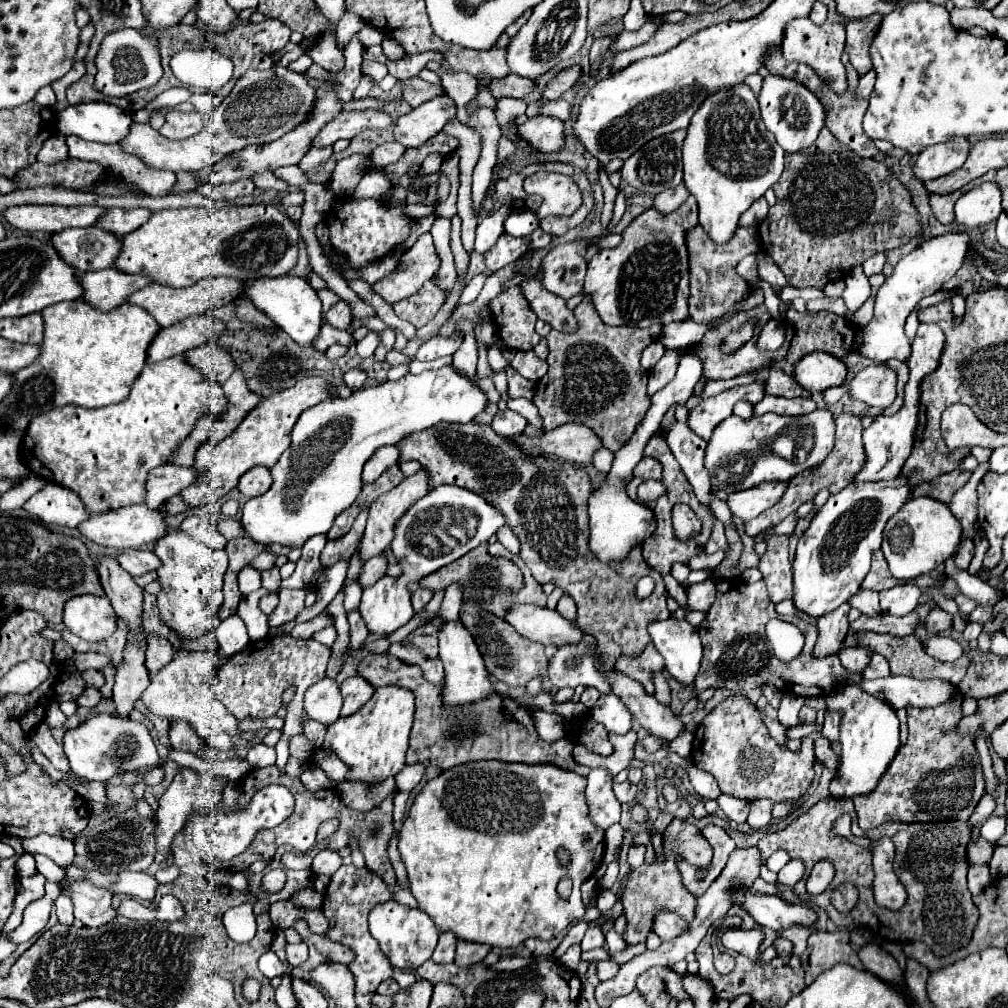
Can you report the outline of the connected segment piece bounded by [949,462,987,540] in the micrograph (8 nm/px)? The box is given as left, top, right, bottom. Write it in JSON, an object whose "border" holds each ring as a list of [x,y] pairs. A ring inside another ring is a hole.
{"border":[[[987,462],[977,466],[977,470],[973,472],[973,478],[961,490],[955,492],[955,496],[953,496],[951,504],[949,504],[951,512],[959,516],[959,522],[961,522],[961,528],[963,528],[961,540],[972,536],[975,537],[977,533],[977,494],[975,494],[975,488],[981,482],[981,478],[985,476],[985,472],[987,472]]]}

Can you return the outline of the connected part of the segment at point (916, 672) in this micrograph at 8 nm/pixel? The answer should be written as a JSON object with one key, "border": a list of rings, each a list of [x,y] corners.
{"border":[[[857,632],[859,636],[859,642],[861,646],[869,646],[873,648],[875,652],[883,654],[885,660],[889,662],[891,666],[891,674],[893,676],[913,676],[913,678],[919,678],[919,680],[933,680],[933,678],[939,678],[939,680],[945,680],[945,682],[951,682],[951,684],[959,684],[961,678],[965,676],[967,668],[969,668],[969,656],[961,656],[959,660],[955,662],[939,662],[935,658],[931,658],[923,644],[915,638],[915,636],[905,636],[905,638],[895,638],[895,636],[889,636],[889,634],[873,634],[873,632]]]}

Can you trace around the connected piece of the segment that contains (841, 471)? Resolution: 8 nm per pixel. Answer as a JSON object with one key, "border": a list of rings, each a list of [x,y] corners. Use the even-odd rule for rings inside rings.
{"border":[[[841,414],[837,416],[837,434],[835,434],[835,448],[833,452],[813,470],[807,470],[799,476],[795,476],[793,480],[789,480],[789,488],[785,492],[785,496],[769,510],[765,510],[763,514],[759,514],[757,518],[745,522],[745,534],[755,538],[759,536],[761,532],[765,532],[767,528],[773,528],[777,526],[787,514],[791,514],[793,510],[797,510],[803,502],[815,498],[815,494],[821,490],[821,488],[829,488],[831,494],[837,494],[841,492],[845,486],[849,486],[853,482],[853,476],[861,470],[863,466],[863,460],[865,460],[865,454],[863,454],[863,440],[861,440],[861,434],[863,434],[863,428],[861,428],[861,420],[859,416],[855,414]]]}

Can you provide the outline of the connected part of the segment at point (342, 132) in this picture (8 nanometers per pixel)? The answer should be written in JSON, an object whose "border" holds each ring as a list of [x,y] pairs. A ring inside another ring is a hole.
{"border":[[[365,110],[365,112],[339,112],[325,128],[311,140],[311,148],[325,148],[333,146],[337,140],[345,138],[351,140],[365,128],[387,128],[393,120],[389,114],[379,110]]]}

